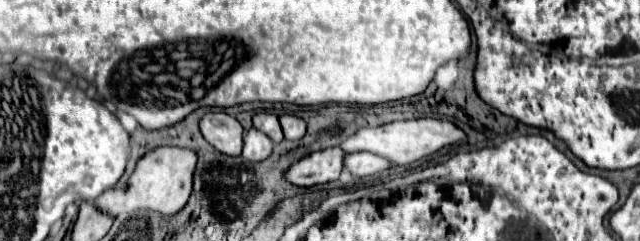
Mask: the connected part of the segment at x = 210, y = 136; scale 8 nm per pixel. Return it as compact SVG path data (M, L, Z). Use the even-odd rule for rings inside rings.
M207 113L201 123L203 137L225 155L241 155L243 149L243 127L227 113Z

